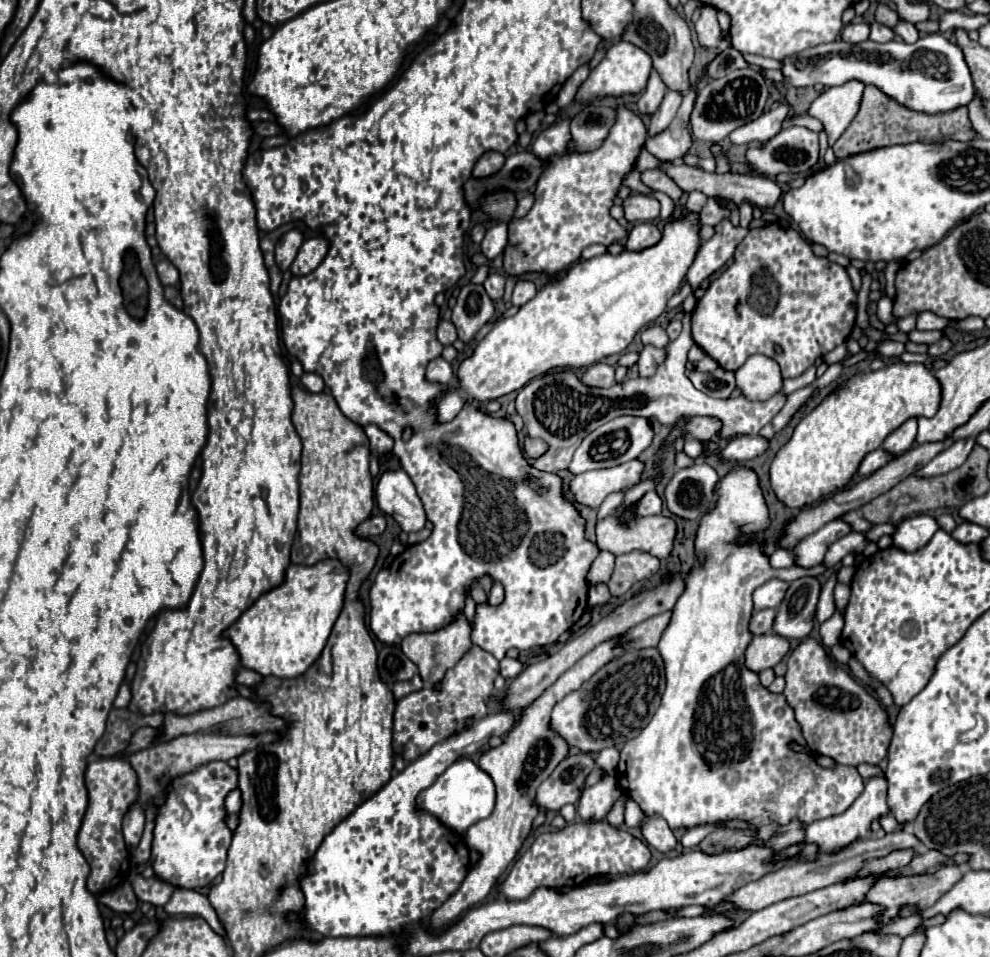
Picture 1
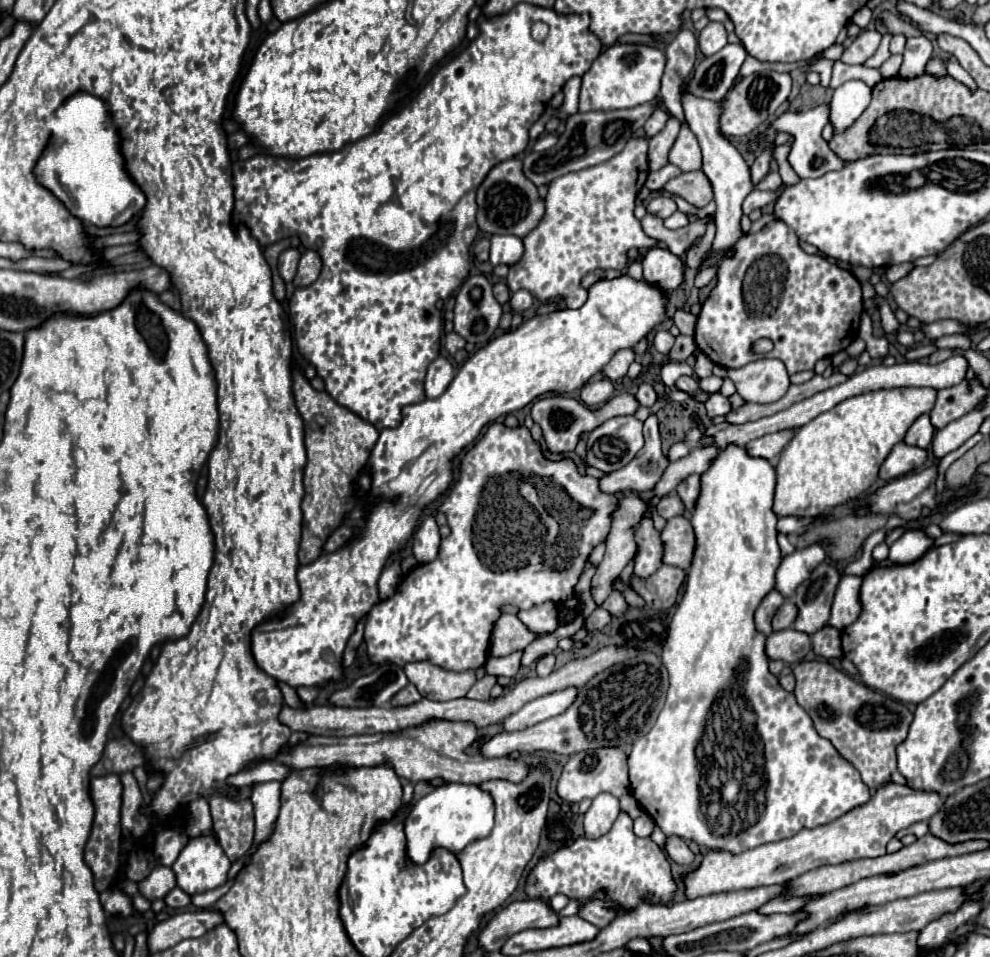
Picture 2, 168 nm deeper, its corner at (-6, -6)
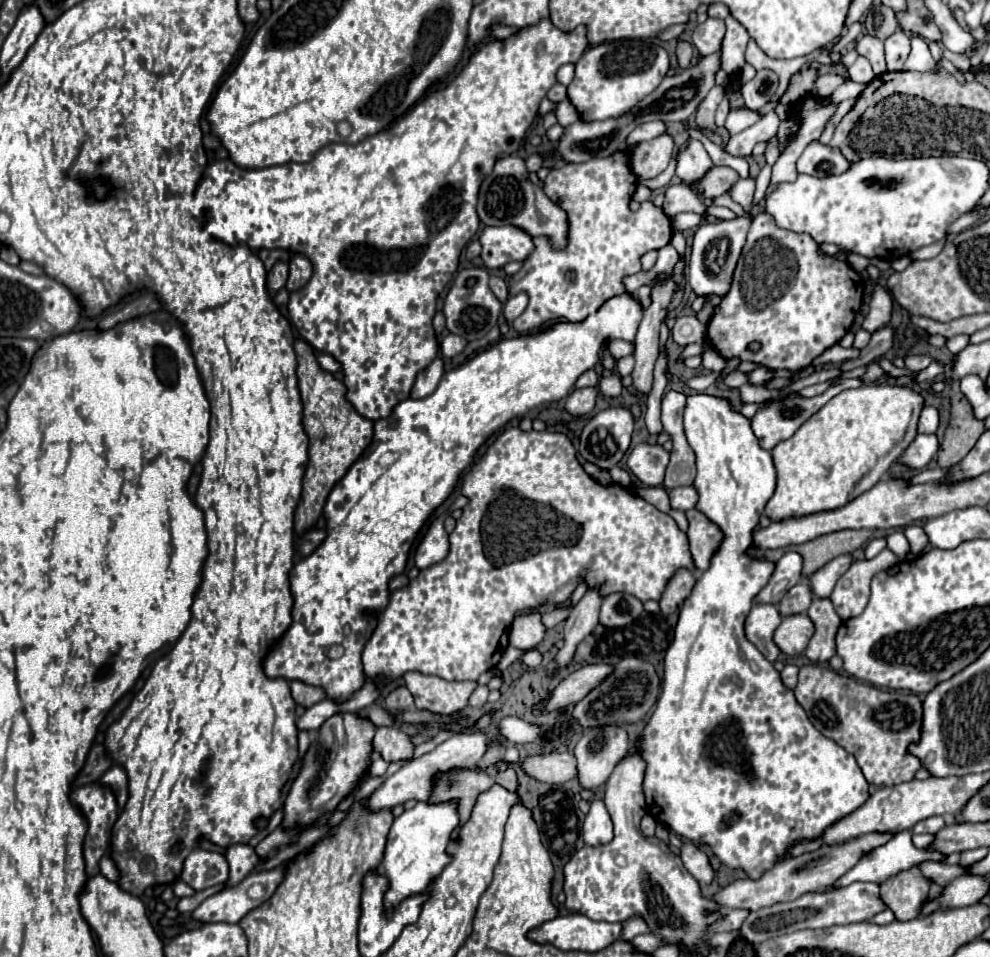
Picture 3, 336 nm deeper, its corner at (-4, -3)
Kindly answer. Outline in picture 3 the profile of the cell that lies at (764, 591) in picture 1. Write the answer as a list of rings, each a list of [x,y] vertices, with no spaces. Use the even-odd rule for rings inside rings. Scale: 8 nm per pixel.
[[[755,603],[745,621],[747,639],[765,655],[767,661],[775,661],[779,657],[779,647],[773,643],[773,631],[781,623],[781,615],[771,603]]]

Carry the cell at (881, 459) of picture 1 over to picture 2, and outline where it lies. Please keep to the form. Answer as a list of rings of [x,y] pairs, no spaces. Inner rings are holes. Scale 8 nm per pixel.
[[[899,442],[891,454],[887,456],[887,460],[883,462],[881,470],[879,470],[879,476],[883,480],[893,480],[893,478],[899,478],[899,476],[905,476],[909,474],[911,470],[919,468],[921,464],[925,464],[929,452],[925,448],[919,448],[919,446],[907,446],[905,442]]]

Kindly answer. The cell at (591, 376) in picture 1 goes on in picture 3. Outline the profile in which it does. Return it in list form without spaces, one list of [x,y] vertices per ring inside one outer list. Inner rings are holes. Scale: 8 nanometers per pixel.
[[[585,387],[585,389],[573,389],[565,401],[565,409],[575,415],[589,415],[595,407],[597,401],[597,389],[595,387]]]

